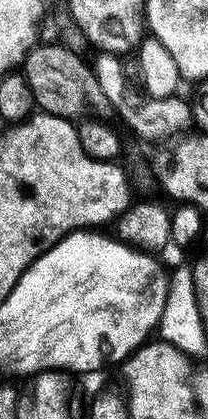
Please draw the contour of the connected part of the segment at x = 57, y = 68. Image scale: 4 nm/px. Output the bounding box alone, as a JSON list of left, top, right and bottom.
[22,43,113,119]

